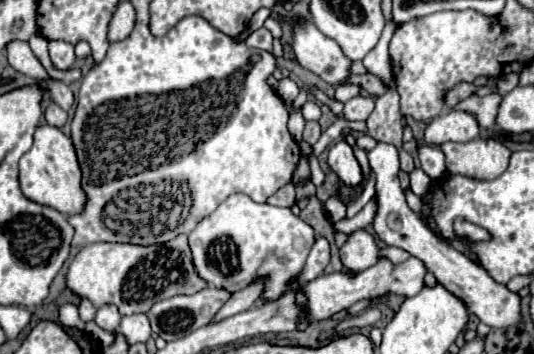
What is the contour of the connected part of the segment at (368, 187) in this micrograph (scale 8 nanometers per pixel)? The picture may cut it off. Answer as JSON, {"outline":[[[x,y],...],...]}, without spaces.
{"outline":[[[370,176],[364,184],[362,195],[350,206],[347,207],[346,217],[352,218],[375,196],[374,176]]]}

